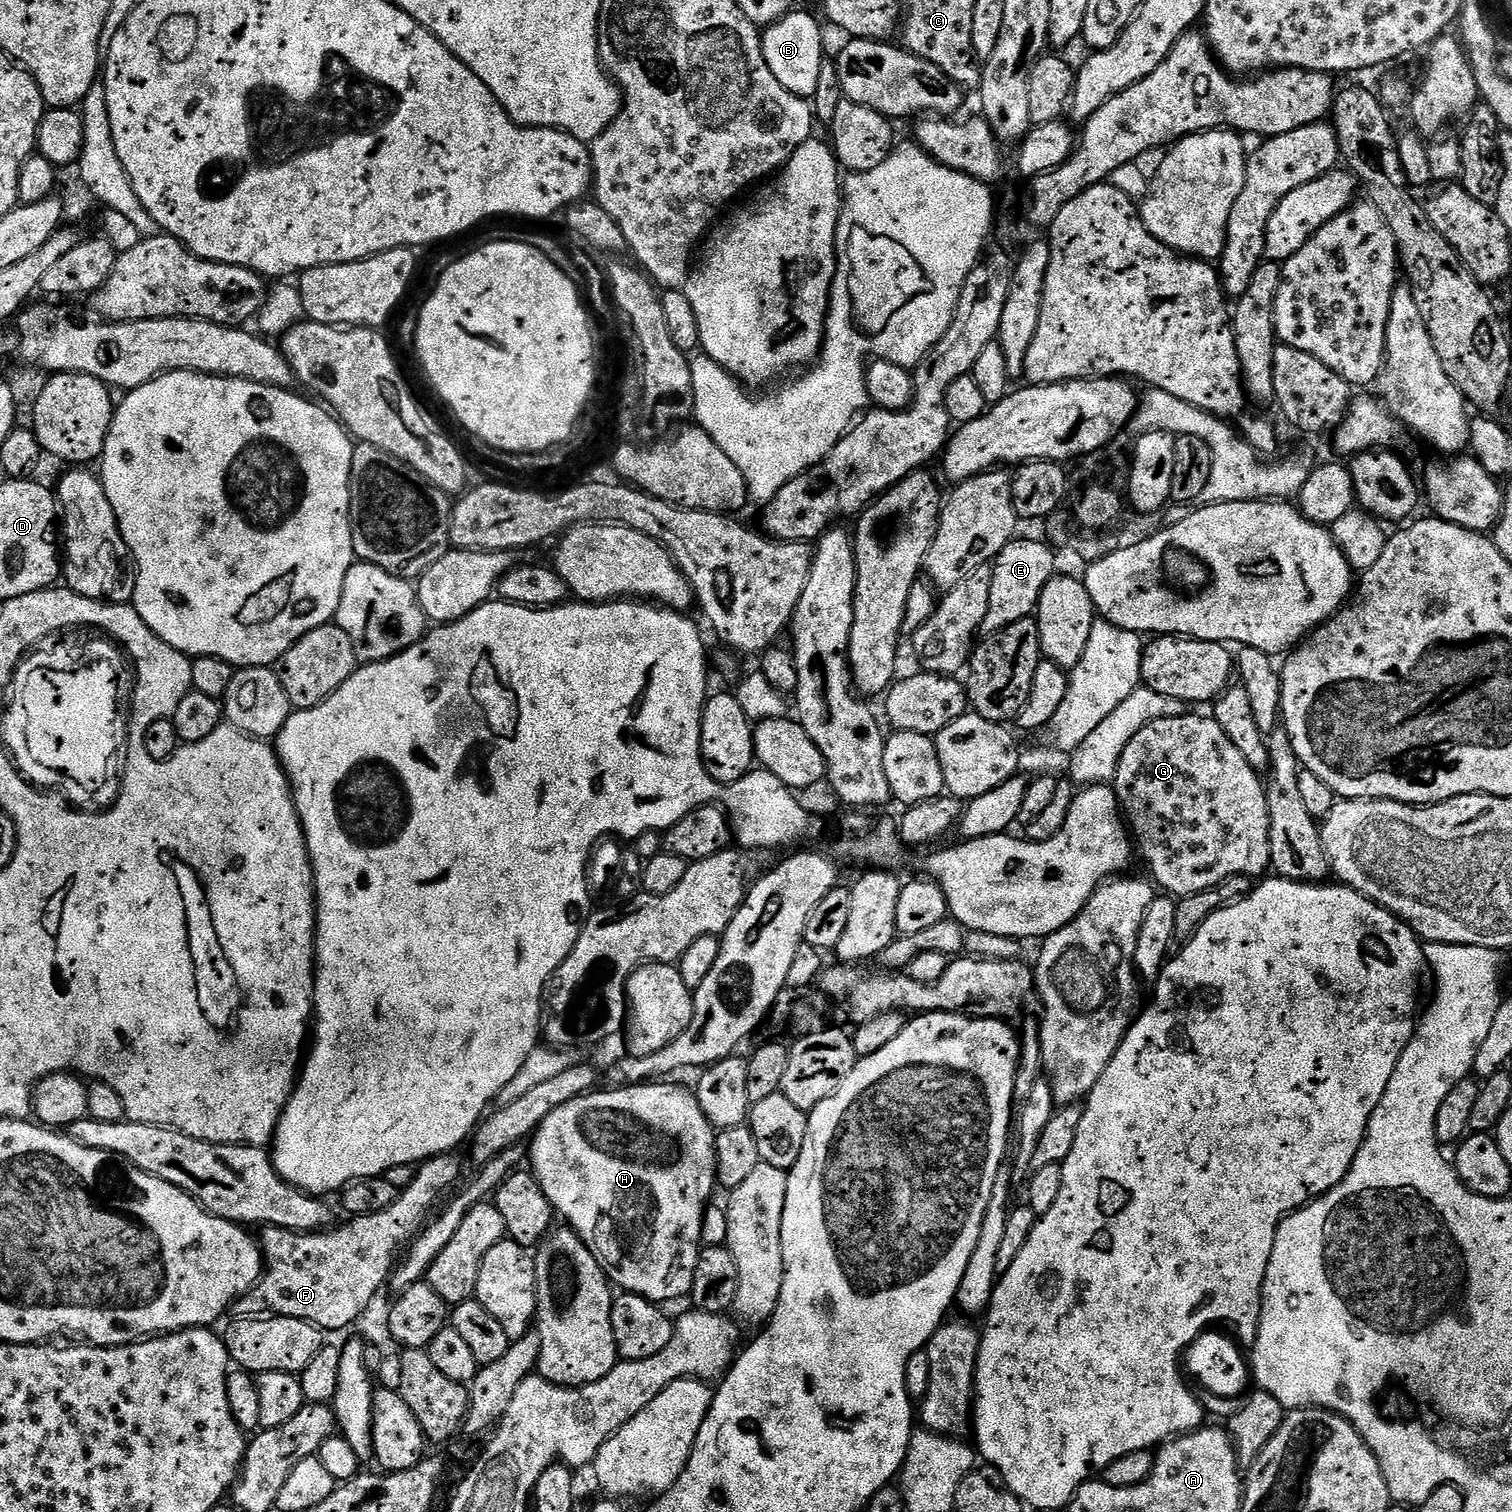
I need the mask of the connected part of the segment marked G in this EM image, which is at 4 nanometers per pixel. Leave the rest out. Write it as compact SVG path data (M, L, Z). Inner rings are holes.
M1185 714L1150 721L1145 728L1138 730L1134 738L1130 738L1130 746L1122 750L1122 758L1118 762L1116 779L1114 781L1114 791L1116 799L1119 800L1123 815L1126 817L1127 827L1130 829L1131 839L1135 847L1144 855L1144 860L1148 863L1148 868L1152 871L1151 879L1157 885L1161 884L1163 891L1173 898L1183 898L1193 896L1199 892L1205 892L1211 888L1217 888L1224 880L1232 876L1247 876L1249 878L1260 878L1271 869L1272 859L1270 858L1270 810L1268 809L1268 793L1265 781L1260 776L1257 769L1247 760L1242 758L1242 754L1235 748L1234 742L1222 734L1222 726L1212 719L1211 715L1191 716Z

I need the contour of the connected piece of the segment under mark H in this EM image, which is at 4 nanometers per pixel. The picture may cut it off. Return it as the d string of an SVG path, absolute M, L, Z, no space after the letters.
M649 1082L646 1084L633 1084L631 1086L616 1086L612 1092L600 1092L593 1090L587 1096L579 1096L566 1106L558 1106L537 1126L531 1137L532 1152L530 1148L530 1171L536 1178L542 1194L552 1204L552 1211L557 1217L560 1216L565 1225L577 1232L582 1242L594 1254L594 1258L604 1267L604 1273L608 1275L609 1281L617 1289L633 1292L639 1296L645 1296L648 1300L665 1302L664 1300L676 1300L679 1296L687 1297L692 1291L694 1282L694 1266L698 1266L700 1257L704 1211L708 1208L712 1199L712 1191L717 1191L716 1183L716 1133L717 1129L702 1114L702 1106L698 1106L695 1091L679 1088L672 1082Z

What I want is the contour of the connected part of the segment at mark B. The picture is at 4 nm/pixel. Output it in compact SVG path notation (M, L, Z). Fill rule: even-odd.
M793 10L783 16L777 24L763 29L762 43L766 66L770 66L770 74L790 90L790 94L810 98L814 90L818 90L818 70L822 70L822 62L826 58L824 52L824 36L820 33L820 24L808 12Z

